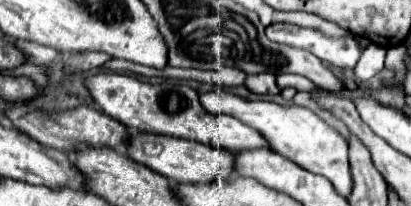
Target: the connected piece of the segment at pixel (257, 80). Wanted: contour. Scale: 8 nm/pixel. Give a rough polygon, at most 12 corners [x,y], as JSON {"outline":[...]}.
{"outline":[[274,72],[248,76],[254,94],[280,94]]}

